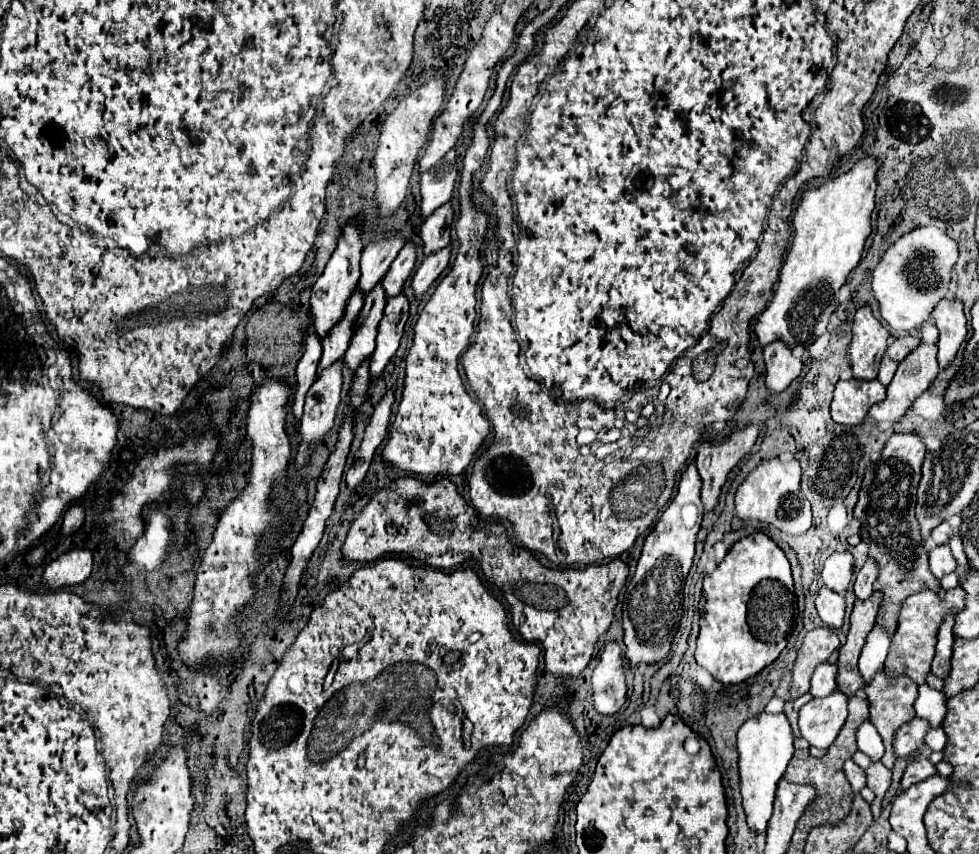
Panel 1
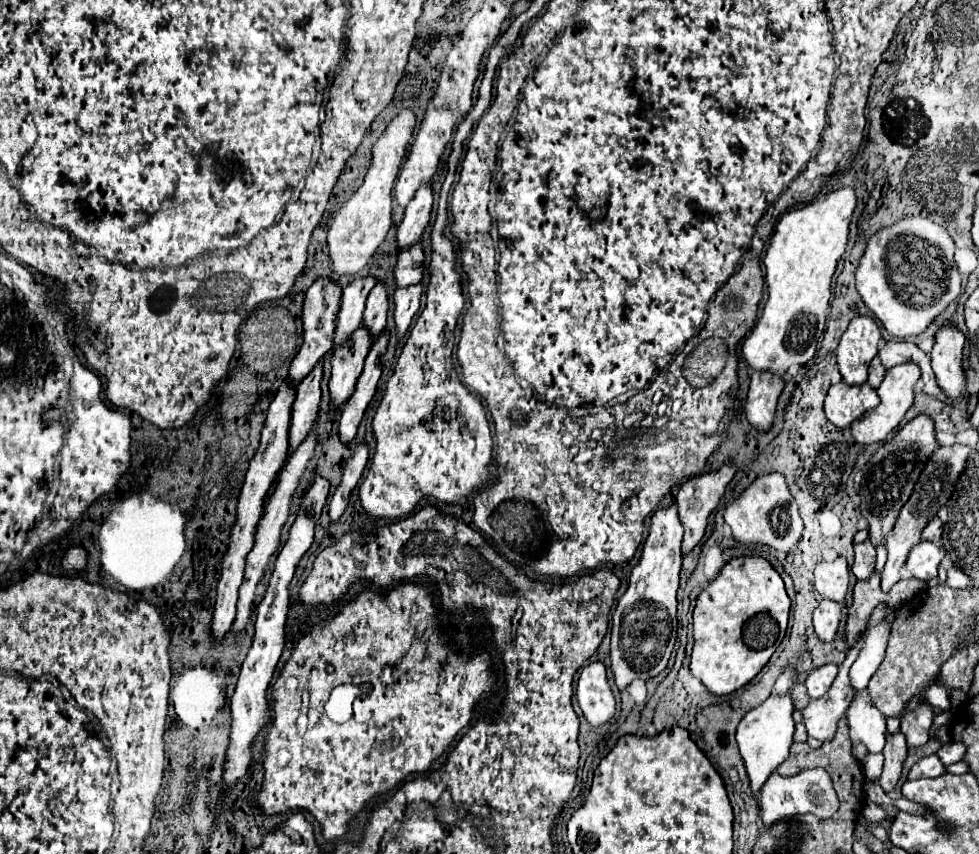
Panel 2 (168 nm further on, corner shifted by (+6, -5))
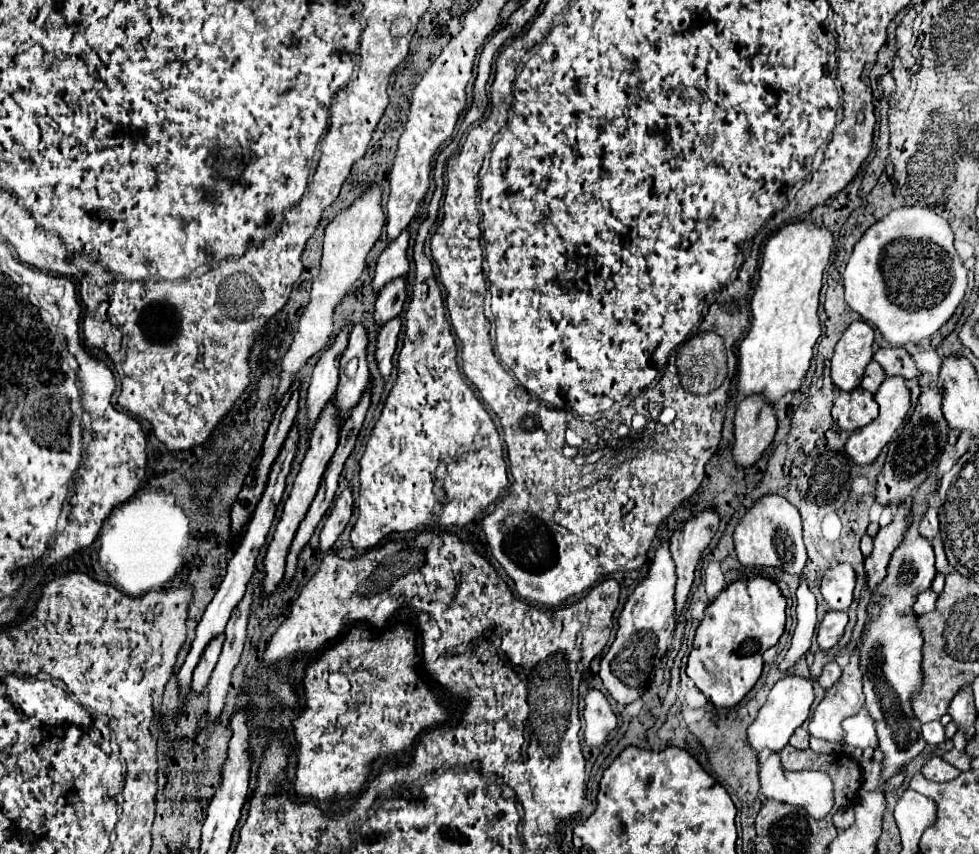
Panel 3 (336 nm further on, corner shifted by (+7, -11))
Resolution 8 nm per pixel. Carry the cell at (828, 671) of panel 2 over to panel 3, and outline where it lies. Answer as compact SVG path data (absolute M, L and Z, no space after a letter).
M831 661L831 663L827 663L827 665L823 667L823 673L821 673L821 677L819 677L817 681L819 681L821 687L829 689L829 687L835 685L835 681L837 681L839 677L841 677L841 667L839 667L835 661Z

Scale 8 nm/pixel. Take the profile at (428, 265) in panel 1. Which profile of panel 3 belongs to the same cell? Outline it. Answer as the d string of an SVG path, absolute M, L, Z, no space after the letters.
M395 317L391 319L389 323L385 323L377 335L377 349L375 349L375 361L377 361L377 367L379 367L379 373L381 373L381 379L383 383L389 379L389 373L391 373L391 357L393 357L393 351L397 347L397 335L401 331L401 319Z

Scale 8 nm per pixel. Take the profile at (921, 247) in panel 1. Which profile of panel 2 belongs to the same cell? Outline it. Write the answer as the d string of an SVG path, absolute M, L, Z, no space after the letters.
M906 217L870 237L856 271L856 289L892 337L904 339L922 333L960 295L954 251L946 229L920 217Z

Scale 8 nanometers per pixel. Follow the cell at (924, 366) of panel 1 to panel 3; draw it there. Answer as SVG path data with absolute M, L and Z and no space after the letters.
M887 377L879 391L875 393L875 401L879 405L879 417L865 425L863 429L857 429L851 433L851 437L847 439L847 445L845 445L845 451L847 455L853 459L853 463L857 465L871 465L879 455L881 455L881 449L889 443L889 439L893 437L893 433L897 431L897 427L905 421L905 415L911 407L911 393L905 385L905 379L899 379L899 377Z

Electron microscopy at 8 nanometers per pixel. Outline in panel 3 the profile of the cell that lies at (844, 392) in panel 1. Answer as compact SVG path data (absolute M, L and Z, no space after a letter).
M857 387L851 393L841 393L837 397L833 405L833 419L843 431L851 433L877 419L877 403L869 391Z

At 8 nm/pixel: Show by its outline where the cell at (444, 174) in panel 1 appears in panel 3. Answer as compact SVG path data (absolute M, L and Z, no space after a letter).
M403 231L403 235L399 235L395 243L389 243L389 247L381 253L381 257L377 259L377 267L371 283L373 293L379 293L393 279L407 275L409 271L407 245L409 245L409 231Z

